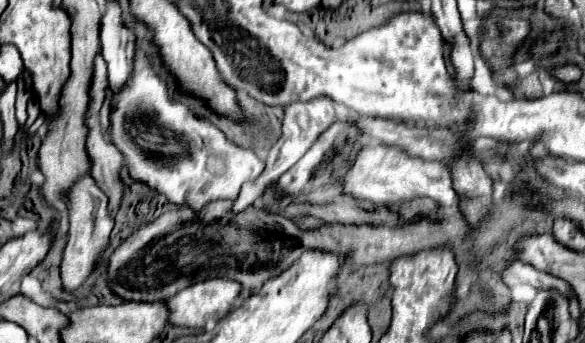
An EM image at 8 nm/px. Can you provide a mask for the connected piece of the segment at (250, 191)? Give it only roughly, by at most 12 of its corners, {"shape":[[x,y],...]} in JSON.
{"shape":[[332,100],[294,102],[266,168],[232,202],[244,212],[336,122]]}

